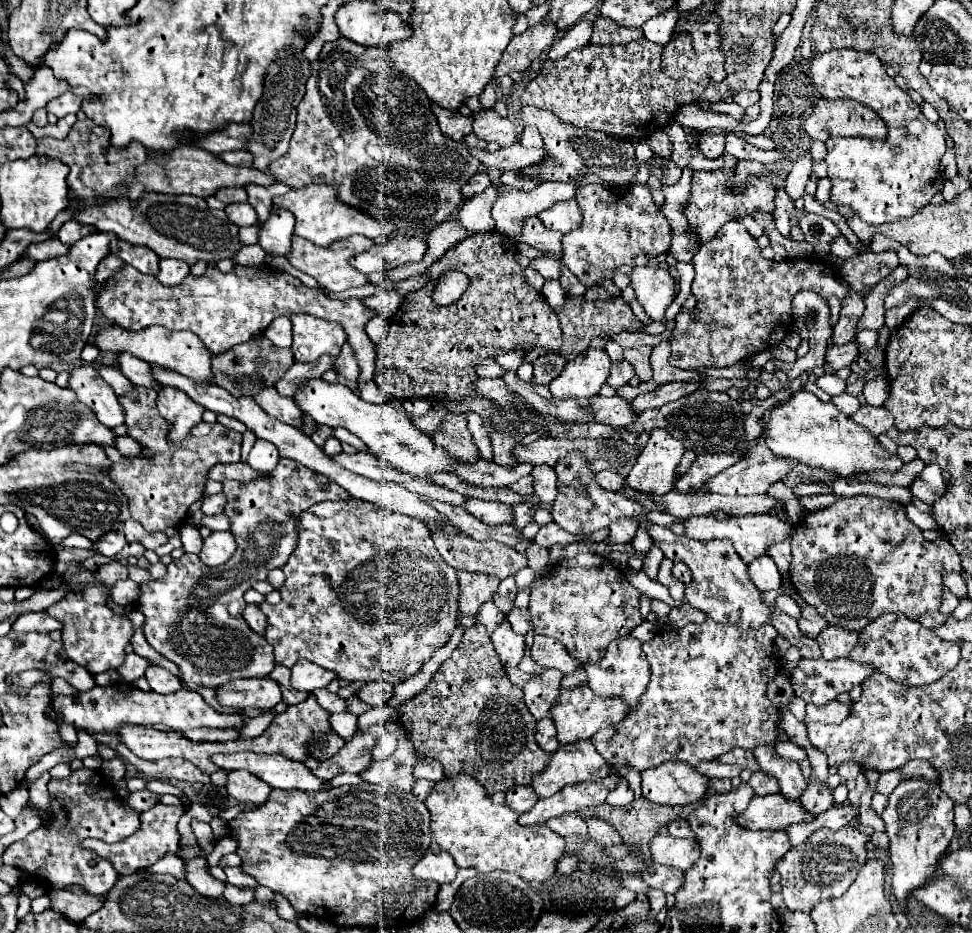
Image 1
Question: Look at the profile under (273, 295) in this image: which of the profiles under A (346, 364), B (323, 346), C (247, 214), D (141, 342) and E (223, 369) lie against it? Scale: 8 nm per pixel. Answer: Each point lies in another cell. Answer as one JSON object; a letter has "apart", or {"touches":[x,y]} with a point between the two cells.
{"A":{"touches":[356,358]},"B":{"touches":[325,320]},"C":"apart","D":{"touches":[164,327]},"E":{"touches":[237,344]}}

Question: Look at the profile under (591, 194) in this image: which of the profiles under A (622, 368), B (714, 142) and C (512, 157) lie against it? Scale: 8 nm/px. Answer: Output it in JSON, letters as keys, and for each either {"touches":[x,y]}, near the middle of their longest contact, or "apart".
{"A":"apart","B":"apart","C":"apart"}

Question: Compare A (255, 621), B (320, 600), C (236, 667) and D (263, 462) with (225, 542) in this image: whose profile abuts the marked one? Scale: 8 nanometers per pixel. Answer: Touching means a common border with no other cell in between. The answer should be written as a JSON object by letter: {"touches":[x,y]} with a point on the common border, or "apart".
{"A":"apart","B":"apart","C":{"touches":[224,562]},"D":"apart"}

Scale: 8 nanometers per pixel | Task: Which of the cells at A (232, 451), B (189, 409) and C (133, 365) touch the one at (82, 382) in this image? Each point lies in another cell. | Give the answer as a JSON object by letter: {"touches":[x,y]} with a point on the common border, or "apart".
{"A":{"touches":[123,409]},"B":"apart","C":"apart"}

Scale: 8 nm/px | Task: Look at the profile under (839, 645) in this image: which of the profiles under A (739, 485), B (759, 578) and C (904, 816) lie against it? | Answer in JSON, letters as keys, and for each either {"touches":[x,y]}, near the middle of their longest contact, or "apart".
{"A":"apart","B":"apart","C":"apart"}

